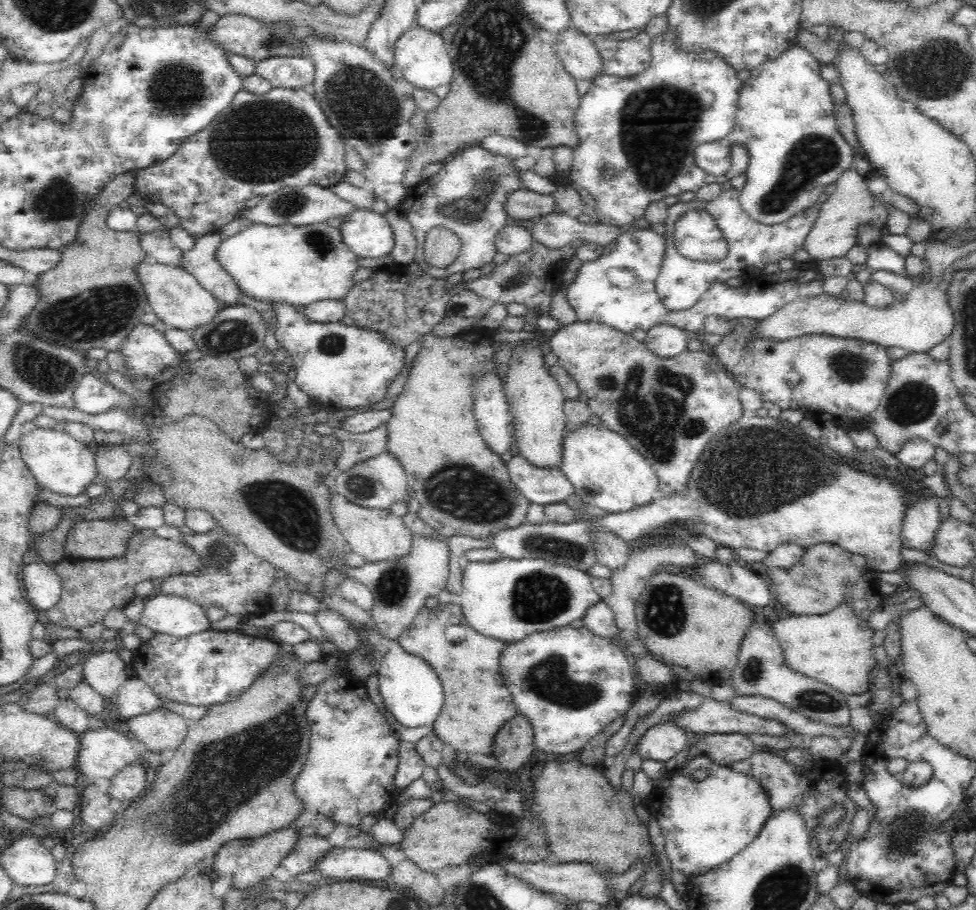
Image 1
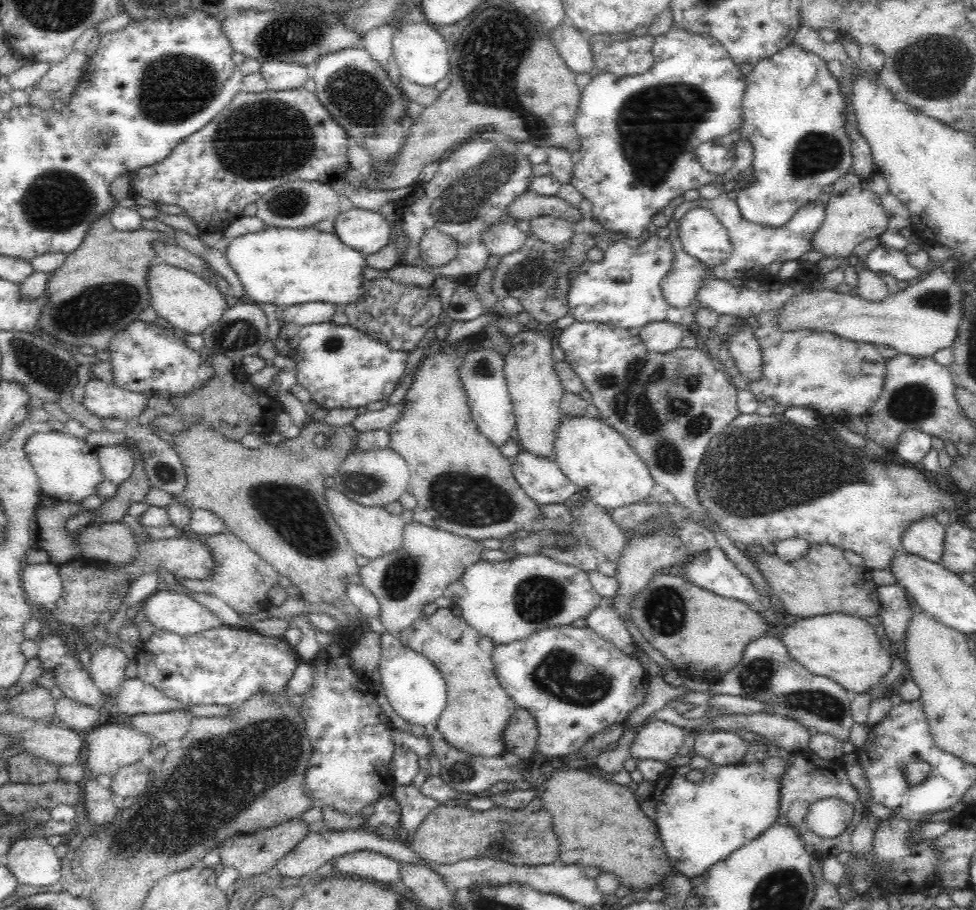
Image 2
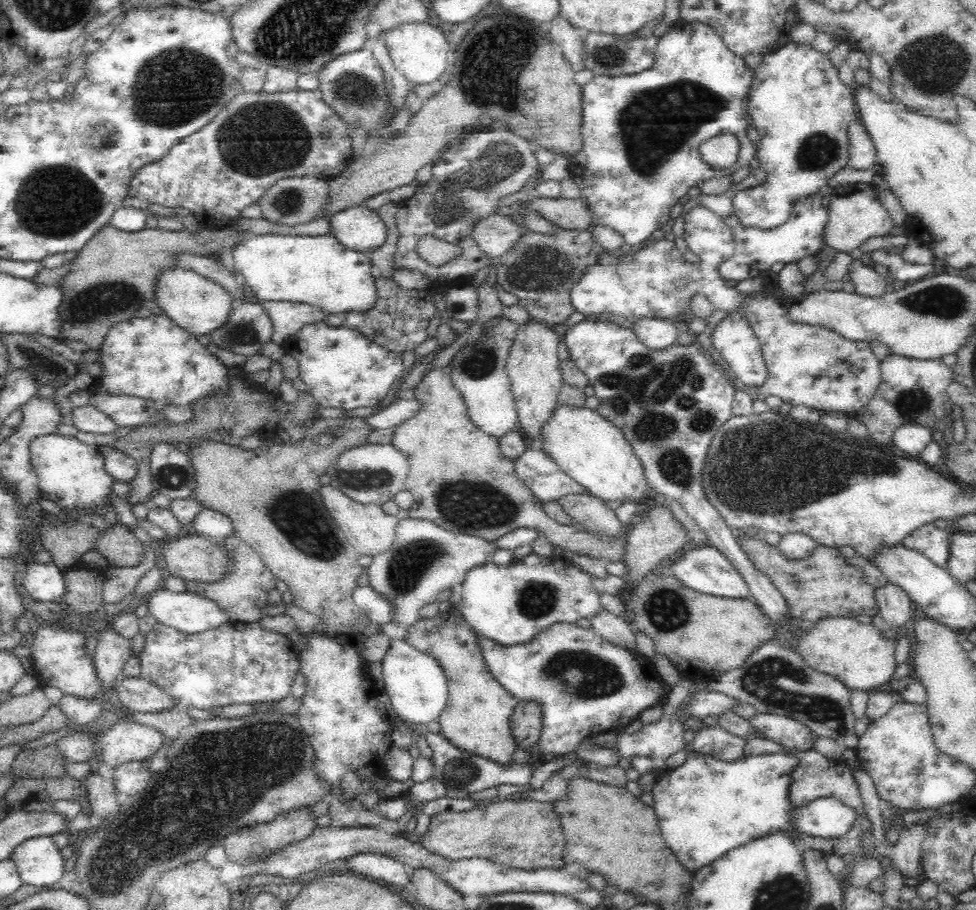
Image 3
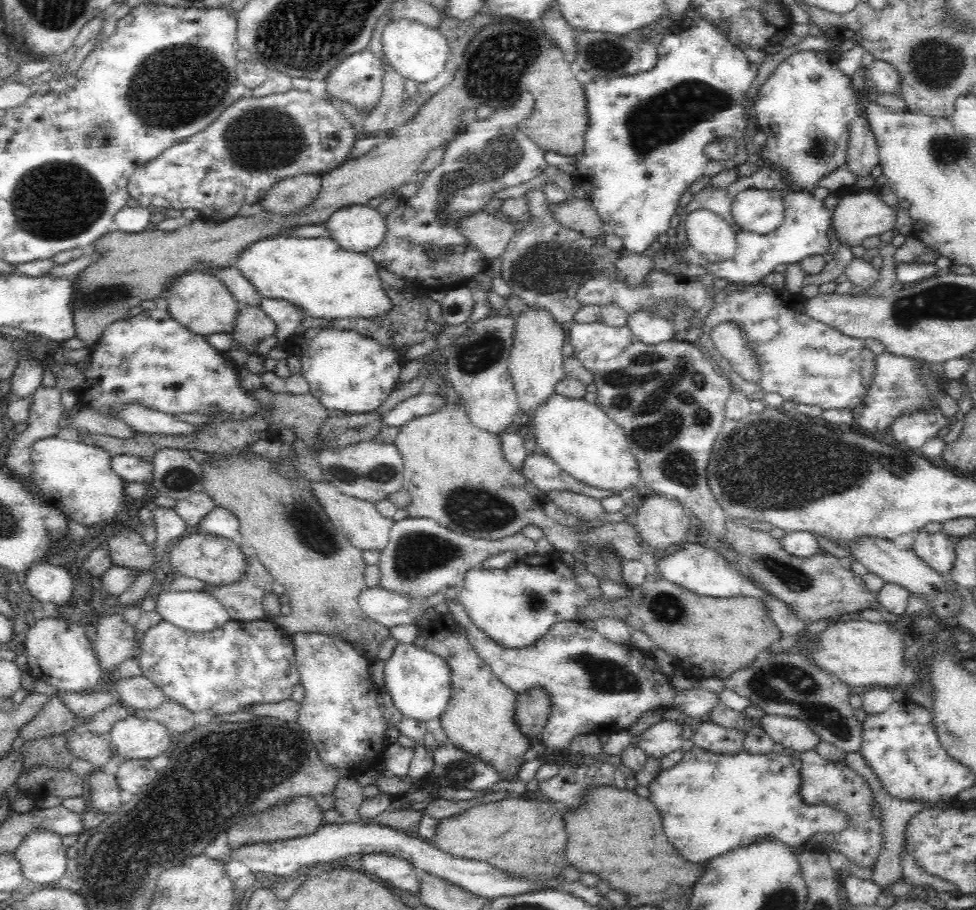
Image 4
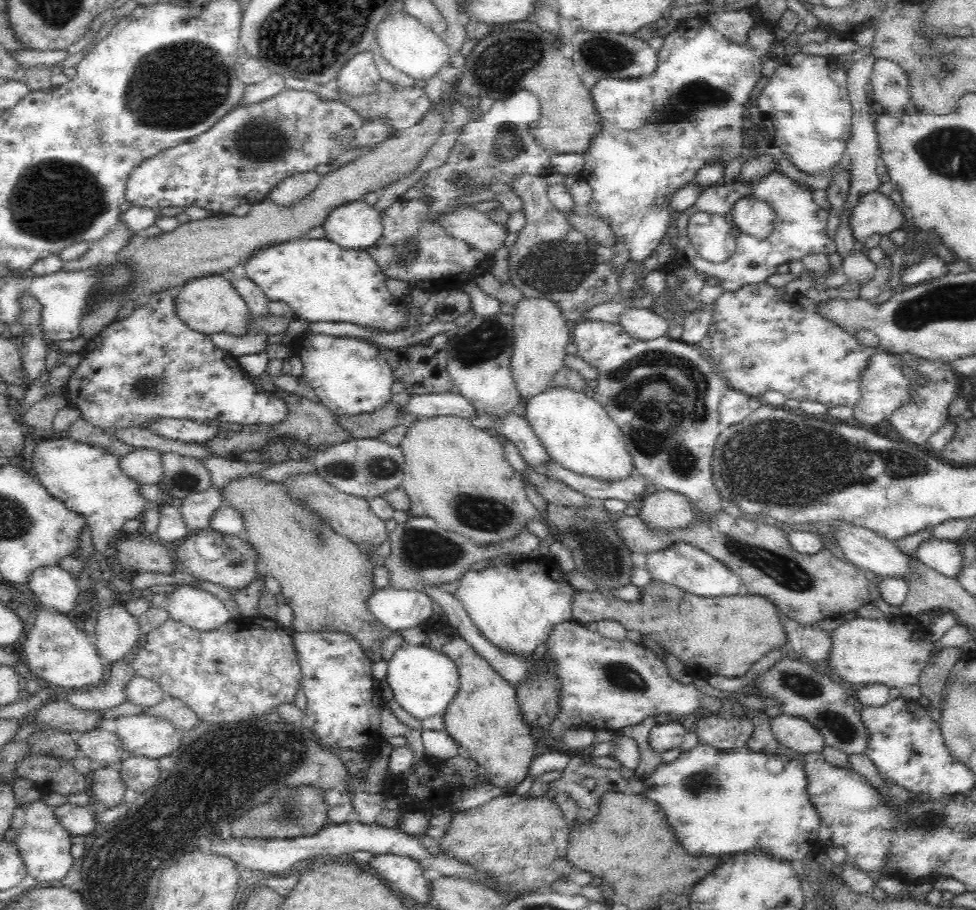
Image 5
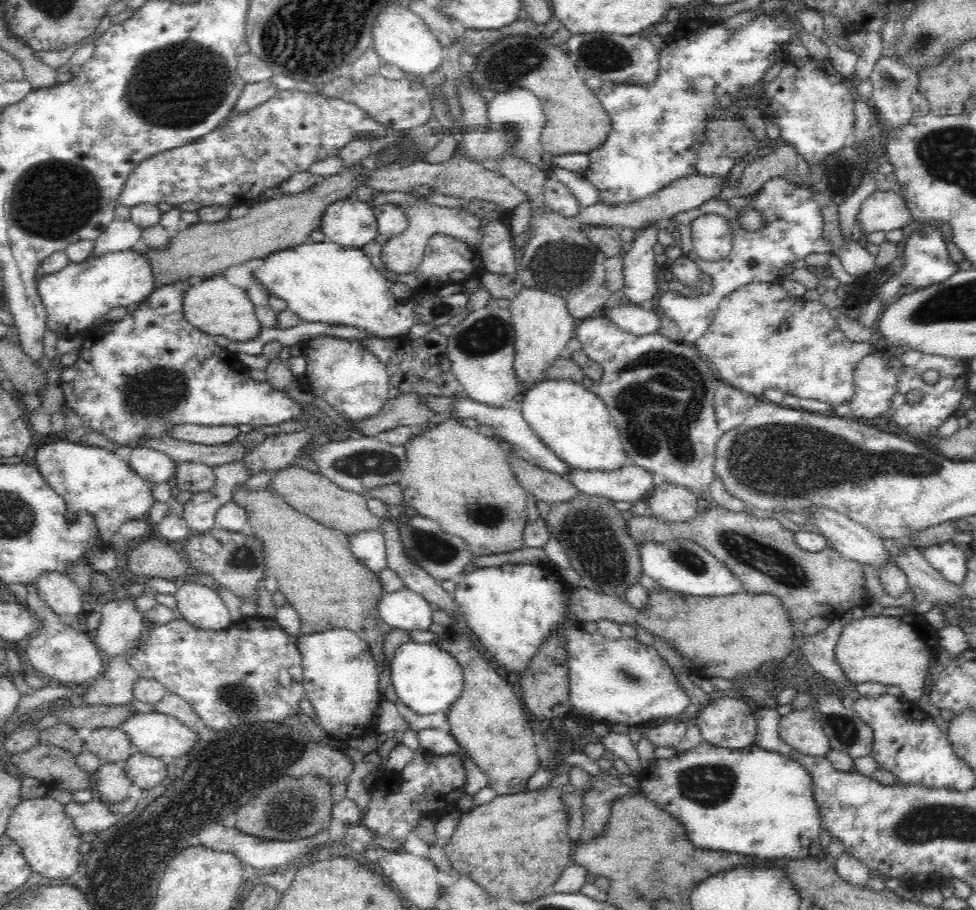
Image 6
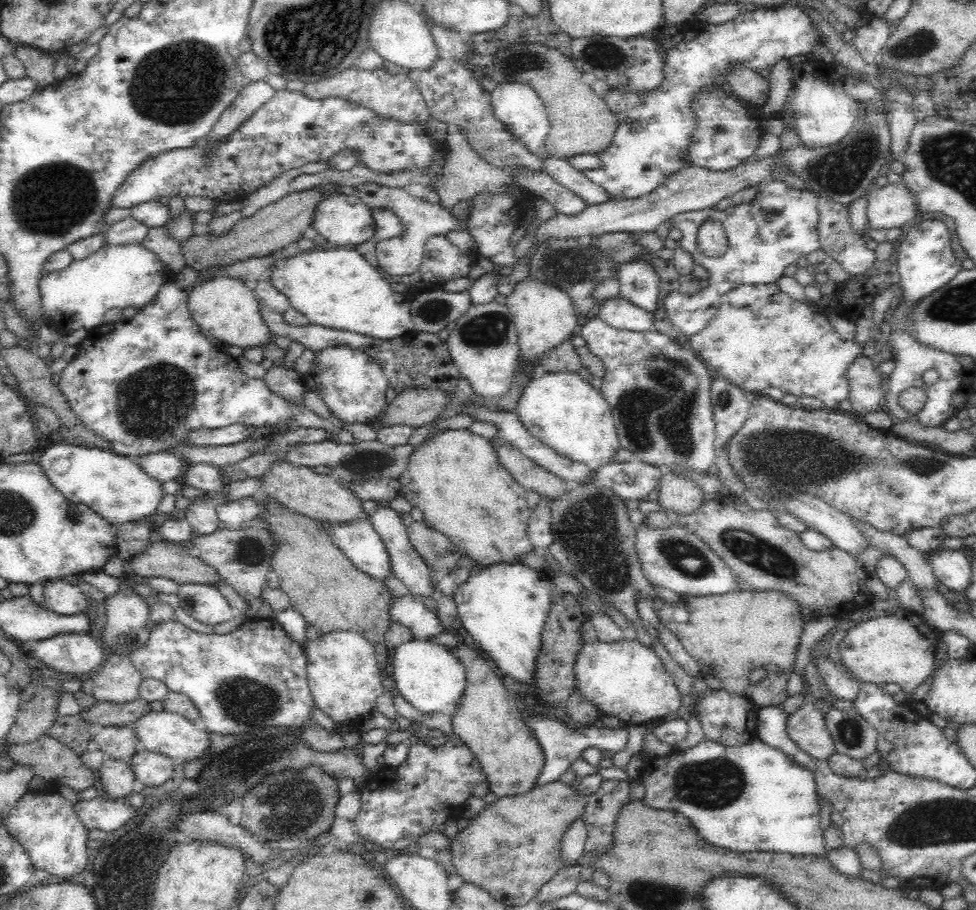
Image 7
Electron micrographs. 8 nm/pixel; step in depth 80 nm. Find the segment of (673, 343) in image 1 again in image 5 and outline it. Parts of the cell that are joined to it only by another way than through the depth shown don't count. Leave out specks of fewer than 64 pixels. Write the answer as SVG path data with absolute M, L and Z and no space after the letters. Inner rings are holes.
M626 306L619 322L626 332L638 340L652 340L667 336L668 323L651 308Z

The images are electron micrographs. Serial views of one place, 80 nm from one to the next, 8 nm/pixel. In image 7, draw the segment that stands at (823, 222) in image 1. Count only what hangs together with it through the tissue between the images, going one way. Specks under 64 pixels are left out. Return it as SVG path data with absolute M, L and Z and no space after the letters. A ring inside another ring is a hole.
M902 182L895 185L888 183L883 188L873 187L866 193L866 228L874 230L901 228L918 213L918 205L914 201L914 195Z

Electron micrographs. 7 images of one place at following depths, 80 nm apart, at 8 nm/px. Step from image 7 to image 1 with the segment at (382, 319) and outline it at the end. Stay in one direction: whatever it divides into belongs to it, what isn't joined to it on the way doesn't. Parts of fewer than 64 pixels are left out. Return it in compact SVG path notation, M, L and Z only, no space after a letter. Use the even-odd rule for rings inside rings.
M327 221L316 224L267 224L252 223L232 236L220 240L215 257L228 274L235 278L245 294L256 300L289 302L292 306L305 306L321 300L343 300L344 294L352 288L352 275L358 269L359 256L350 251L340 228L330 226Z

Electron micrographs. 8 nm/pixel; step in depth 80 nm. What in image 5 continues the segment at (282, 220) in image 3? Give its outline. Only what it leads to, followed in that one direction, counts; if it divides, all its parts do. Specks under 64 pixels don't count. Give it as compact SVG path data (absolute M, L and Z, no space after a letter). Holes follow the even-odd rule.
M315 170L294 173L277 184L266 196L268 201L287 207L296 201L303 200L317 187L322 174Z

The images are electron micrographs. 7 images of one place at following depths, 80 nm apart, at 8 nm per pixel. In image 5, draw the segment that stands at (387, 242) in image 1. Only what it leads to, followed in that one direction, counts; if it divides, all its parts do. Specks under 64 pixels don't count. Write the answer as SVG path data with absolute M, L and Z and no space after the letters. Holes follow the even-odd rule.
M365 200L340 205L322 224L326 238L346 250L368 250L383 233L381 214Z

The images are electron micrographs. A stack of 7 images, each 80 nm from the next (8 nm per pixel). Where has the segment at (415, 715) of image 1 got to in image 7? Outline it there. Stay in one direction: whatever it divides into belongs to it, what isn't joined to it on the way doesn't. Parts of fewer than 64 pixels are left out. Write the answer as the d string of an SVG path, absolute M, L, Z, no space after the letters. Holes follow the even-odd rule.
M413 639L399 645L391 663L394 688L421 713L453 711L466 688L465 668L446 646L427 640Z

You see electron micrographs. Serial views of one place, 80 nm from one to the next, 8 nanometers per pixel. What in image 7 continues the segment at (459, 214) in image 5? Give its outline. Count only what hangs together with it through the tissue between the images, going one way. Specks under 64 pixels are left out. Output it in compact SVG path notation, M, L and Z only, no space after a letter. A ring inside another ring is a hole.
M361 184L357 186L357 197L371 209L388 208L394 211L405 224L405 230L400 236L381 240L375 245L376 261L392 276L411 275L420 268L424 256L424 245L429 236L446 235L451 231L467 231L469 224L466 219L459 219L452 213L452 208L446 208L438 202L432 203L425 199L410 195L406 189L382 186L380 184Z

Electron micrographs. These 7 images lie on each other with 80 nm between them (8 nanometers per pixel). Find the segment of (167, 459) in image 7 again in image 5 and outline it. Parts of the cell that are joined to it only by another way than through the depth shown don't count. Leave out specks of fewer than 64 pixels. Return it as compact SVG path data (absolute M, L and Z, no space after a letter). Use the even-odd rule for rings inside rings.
M134 449L118 457L118 467L139 484L157 484L162 476L160 454L154 449Z

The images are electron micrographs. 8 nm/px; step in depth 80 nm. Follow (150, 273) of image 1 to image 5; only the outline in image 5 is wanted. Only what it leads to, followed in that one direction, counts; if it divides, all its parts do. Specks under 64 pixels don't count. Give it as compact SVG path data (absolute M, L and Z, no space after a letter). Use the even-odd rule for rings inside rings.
M206 274L190 278L175 291L174 311L180 317L180 321L194 330L205 335L217 332L225 332L234 336L246 334L246 326L250 320L251 312L246 307L246 301L238 295L238 291L232 287L230 281L220 275Z

